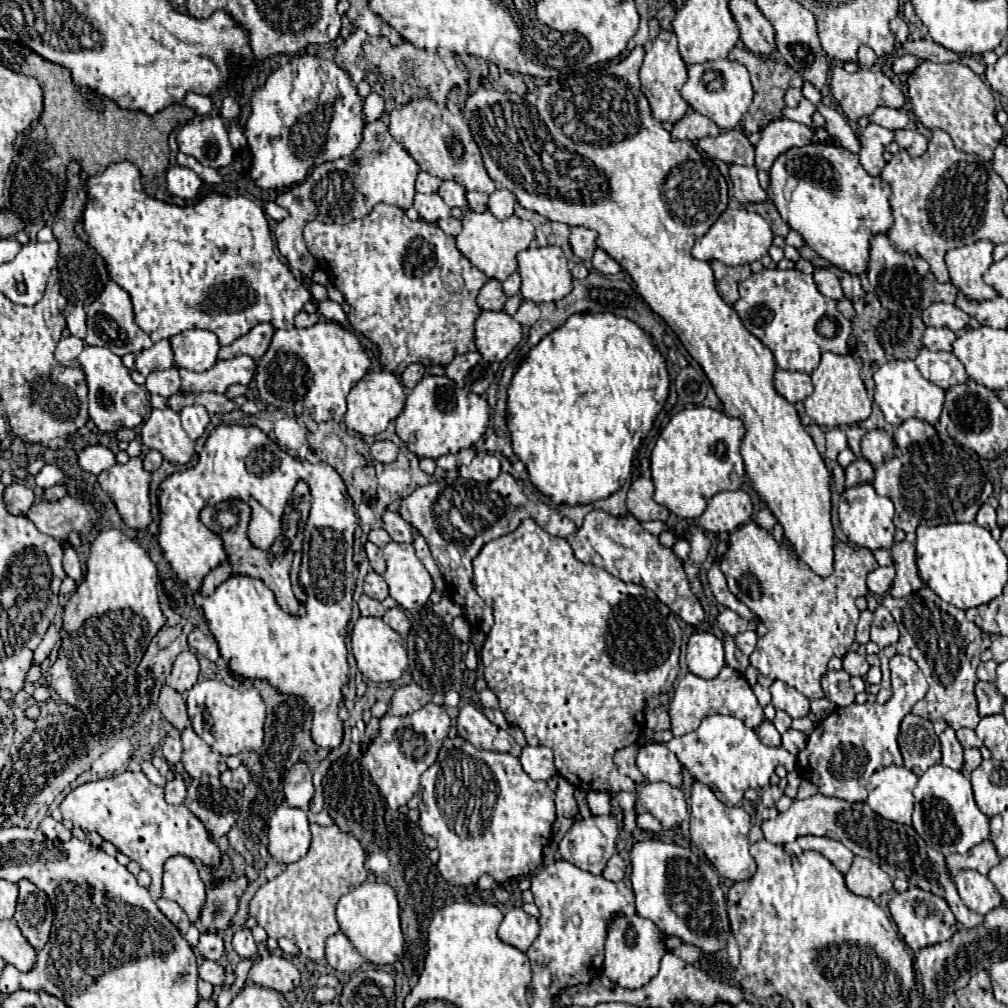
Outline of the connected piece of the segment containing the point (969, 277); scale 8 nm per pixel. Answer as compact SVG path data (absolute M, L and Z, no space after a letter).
M978 240L970 246L948 250L946 264L950 280L972 300L988 300L998 296L992 286L982 280L982 274L992 264L994 244L990 240Z

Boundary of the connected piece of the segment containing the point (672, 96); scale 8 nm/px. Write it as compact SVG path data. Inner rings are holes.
M660 32L658 38L654 40L652 48L646 52L642 68L640 68L640 82L642 82L642 92L646 94L652 114L658 122L678 122L686 110L688 104L680 96L680 88L686 82L686 64L678 52L678 38L674 32Z

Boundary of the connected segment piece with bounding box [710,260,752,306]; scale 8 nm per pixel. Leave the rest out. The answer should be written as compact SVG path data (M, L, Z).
M712 260L710 266L714 270L720 296L724 298L726 304L732 306L738 300L738 282L746 280L752 274L750 266L748 264L744 264L744 266L726 266L718 260Z

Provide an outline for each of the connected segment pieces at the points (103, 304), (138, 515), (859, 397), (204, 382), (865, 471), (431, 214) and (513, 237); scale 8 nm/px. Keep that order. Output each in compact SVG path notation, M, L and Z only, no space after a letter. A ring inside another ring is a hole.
M108 282L104 292L88 306L88 334L86 334L86 344L90 346L104 346L116 356L124 354L140 354L142 350L152 346L150 336L140 330L134 322L134 310L132 310L132 300L126 290L122 290L116 282Z
M130 458L126 464L114 464L98 476L104 492L114 500L122 520L134 530L146 530L150 514L150 474L142 468L142 458Z
M824 352L820 366L812 372L812 384L814 384L814 392L804 400L804 408L808 416L822 428L850 426L870 416L872 400L868 398L868 392L860 378L860 366L854 362L850 354L838 356L832 352Z
M238 356L232 360L216 362L206 372L180 370L182 390L190 392L226 392L232 384L248 386L256 372L256 360L252 356Z
M856 458L848 468L846 468L846 486L856 486L862 482L872 482L874 480L874 468L868 460Z
M416 194L414 208L418 210L420 218L426 222L436 222L440 218L450 216L450 208L438 194Z
M470 210L462 218L462 232L456 236L458 250L488 278L506 280L512 272L518 270L516 254L526 250L530 242L534 240L534 226L528 220L520 220L518 216L510 216L506 220L494 218L488 210L486 212L474 212Z

